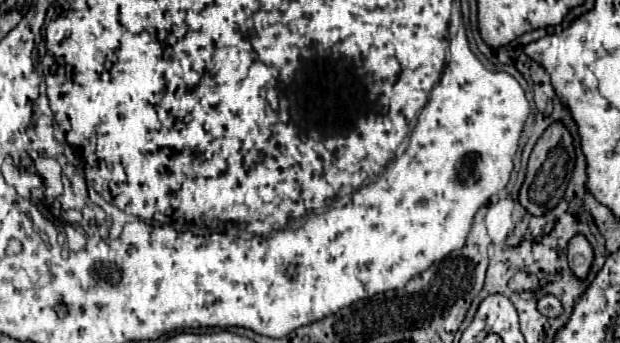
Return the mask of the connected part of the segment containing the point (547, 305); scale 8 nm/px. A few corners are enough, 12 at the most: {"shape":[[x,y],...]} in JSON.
{"shape":[[551,294],[537,300],[537,308],[549,318],[561,314],[561,302]]}

